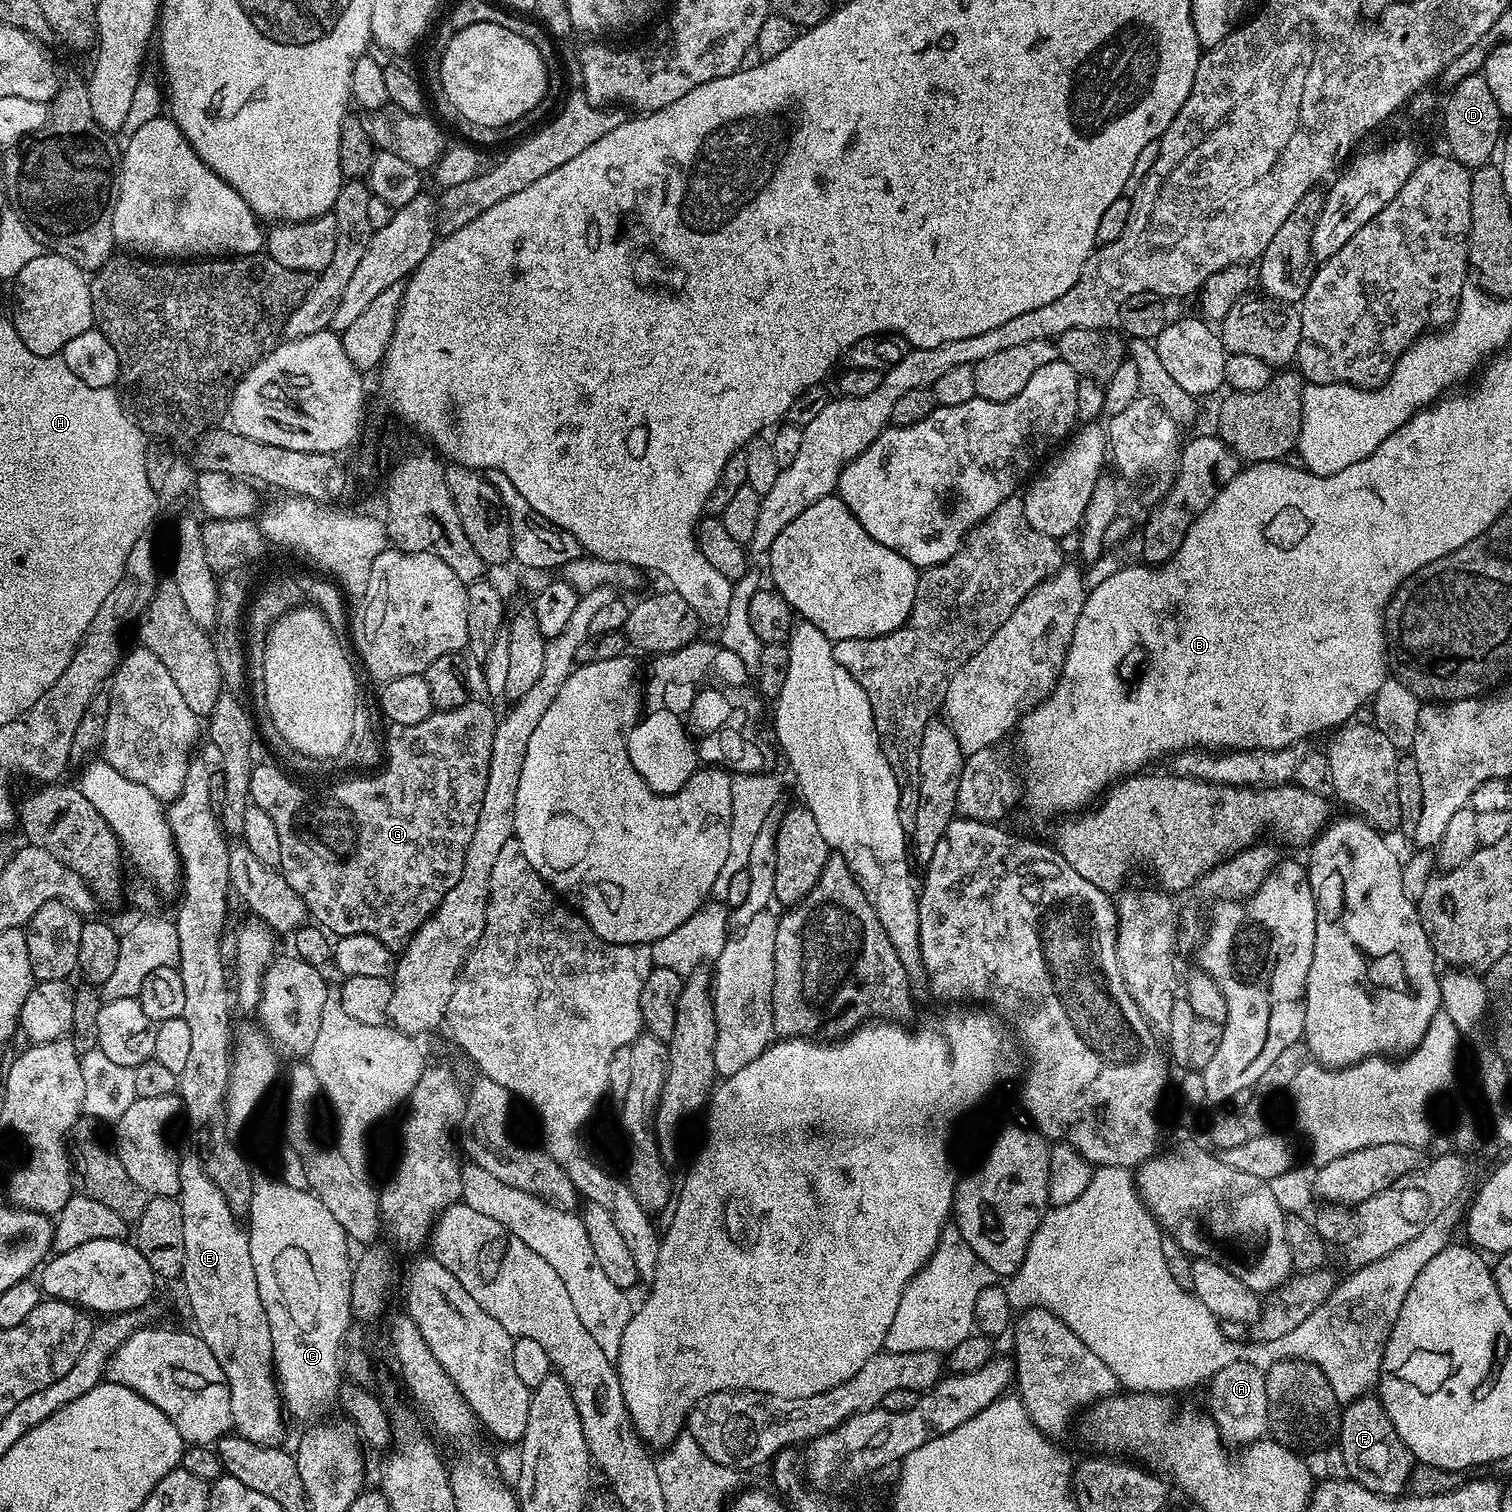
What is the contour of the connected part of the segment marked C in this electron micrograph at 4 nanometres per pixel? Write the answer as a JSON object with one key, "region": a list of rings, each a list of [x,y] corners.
{"region":[[[272,1178],[272,1180],[257,1179],[252,1185],[252,1201],[248,1207],[248,1214],[246,1220],[246,1231],[248,1234],[248,1241],[250,1242],[250,1262],[254,1262],[254,1274],[258,1278],[258,1294],[262,1298],[262,1306],[266,1310],[266,1318],[270,1322],[270,1338],[274,1342],[274,1354],[272,1355],[272,1362],[276,1365],[276,1379],[280,1385],[280,1395],[282,1397],[283,1407],[286,1409],[287,1415],[292,1416],[296,1420],[312,1420],[308,1422],[316,1422],[324,1416],[328,1411],[337,1407],[339,1386],[342,1381],[342,1349],[345,1347],[346,1341],[344,1339],[348,1336],[348,1327],[351,1326],[352,1320],[354,1321],[354,1313],[352,1311],[352,1270],[354,1267],[353,1257],[348,1257],[348,1247],[350,1241],[347,1234],[342,1230],[342,1226],[338,1226],[338,1221],[334,1219],[334,1214],[330,1214],[330,1210],[326,1210],[326,1206],[322,1206],[322,1202],[316,1196],[315,1192],[311,1190],[294,1190],[294,1186],[288,1186],[286,1182],[282,1182],[279,1178]]]}

